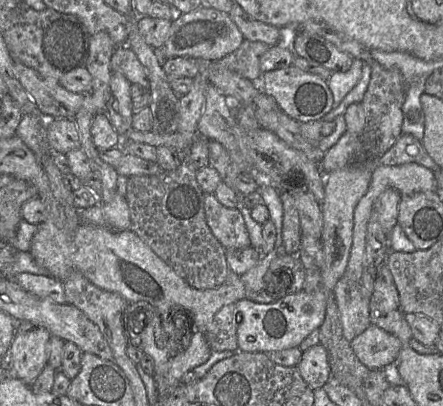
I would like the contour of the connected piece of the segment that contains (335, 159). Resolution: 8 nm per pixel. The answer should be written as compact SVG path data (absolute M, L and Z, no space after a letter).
M327 28L322 30L314 30L319 32L319 36L328 39L337 49L349 55L352 59L361 60L364 64L368 65L370 68L370 80L368 87L363 96L360 105L362 106L365 113L365 126L362 132L354 136L345 131L339 140L325 153L321 155L320 158L320 168L324 174L328 174L332 171L342 169L347 166L364 164L364 163L377 163L377 160L382 156L398 139L401 133L401 125L403 121L402 105L405 101L405 82L401 73L392 68L385 68L378 64L370 56L369 49L365 48L360 43L347 38L346 36L335 32L334 30Z

